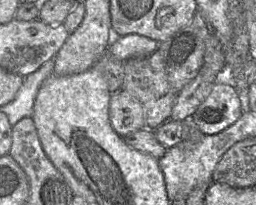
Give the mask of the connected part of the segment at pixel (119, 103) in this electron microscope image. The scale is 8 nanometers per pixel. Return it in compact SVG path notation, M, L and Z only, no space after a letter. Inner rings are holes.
M124 90L111 93L109 120L113 130L121 137L145 128L141 104Z

